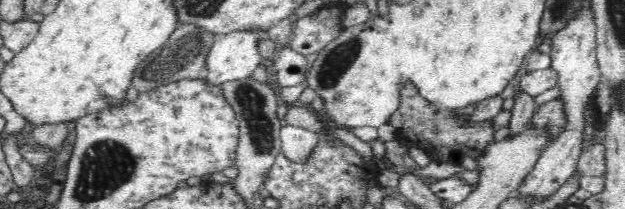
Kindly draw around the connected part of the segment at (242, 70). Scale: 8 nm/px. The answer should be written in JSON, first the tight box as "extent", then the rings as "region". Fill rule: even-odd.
{"extent":[200,31,264,86],"region":[[[264,31],[216,34],[206,53],[206,63],[200,76],[203,82],[219,86],[221,83],[251,77],[260,61],[258,45],[264,37],[260,33]]]}

